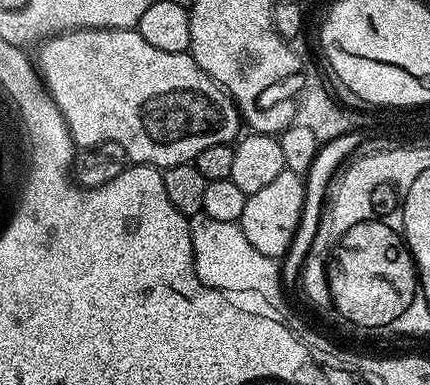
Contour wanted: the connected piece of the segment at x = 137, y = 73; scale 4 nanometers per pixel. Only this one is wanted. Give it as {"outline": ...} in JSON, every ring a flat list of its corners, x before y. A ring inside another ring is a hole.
{"outline":[[79,27,74,31,58,31,57,34,48,36,37,49,35,66,41,76,41,82,45,84,46,91,48,91,49,96,53,98,55,105,61,111,61,115,69,127,69,136,73,138,74,144,78,148,94,147,97,143,117,143,134,164,164,169,175,165,183,165,184,163,192,163,199,157,201,150,208,149,213,145,219,145,220,143,232,144,238,138,239,132,237,130,243,127,241,113,237,110,235,100,211,76,203,73,203,69,199,69,199,65,192,55,188,53,163,53,163,49,155,49,155,45,143,41,143,37,136,29]]}

